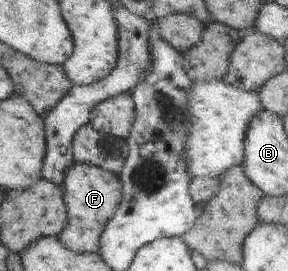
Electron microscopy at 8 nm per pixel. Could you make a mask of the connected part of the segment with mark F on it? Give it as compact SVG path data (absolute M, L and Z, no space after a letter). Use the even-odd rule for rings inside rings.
M76 164L67 171L61 184L68 220L58 235L59 240L69 250L78 253L98 254L100 235L107 222L117 213L123 199L123 185L116 174L100 167Z

